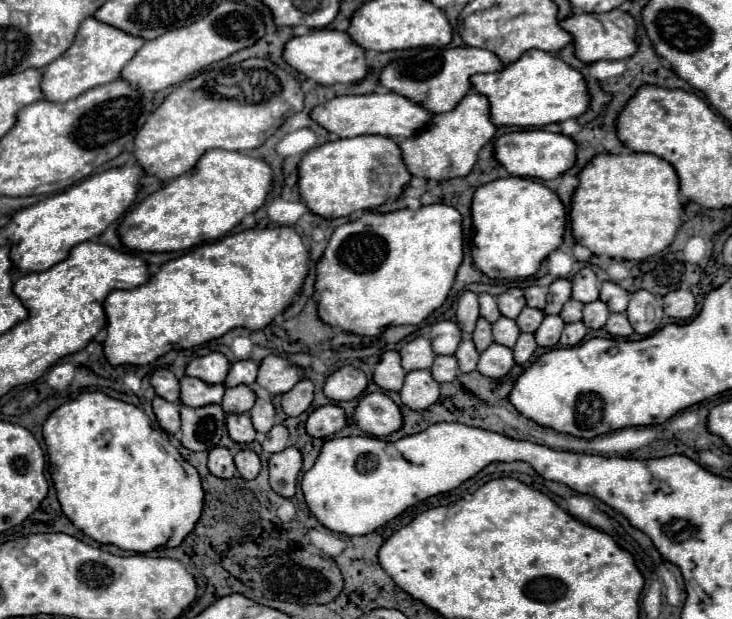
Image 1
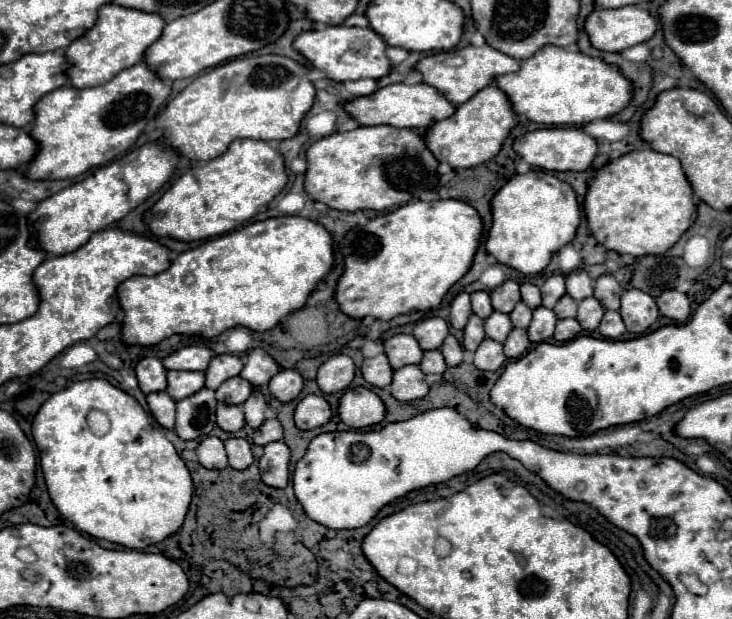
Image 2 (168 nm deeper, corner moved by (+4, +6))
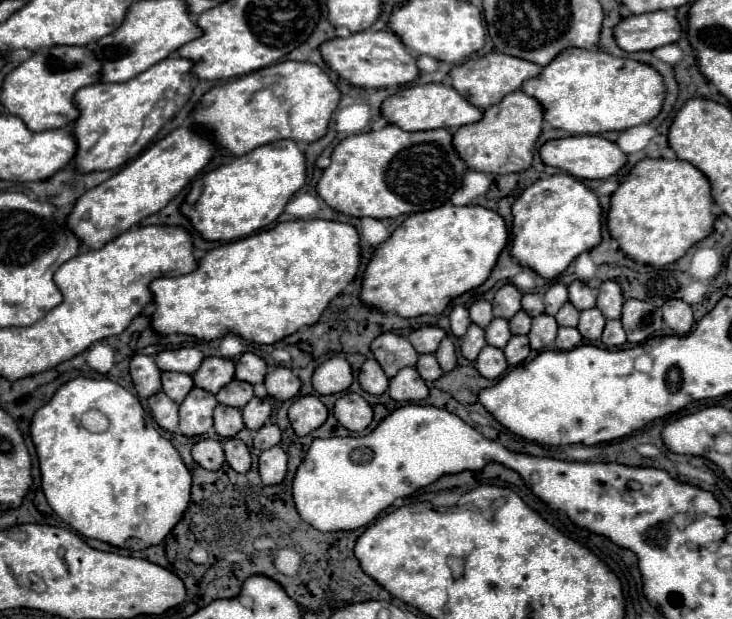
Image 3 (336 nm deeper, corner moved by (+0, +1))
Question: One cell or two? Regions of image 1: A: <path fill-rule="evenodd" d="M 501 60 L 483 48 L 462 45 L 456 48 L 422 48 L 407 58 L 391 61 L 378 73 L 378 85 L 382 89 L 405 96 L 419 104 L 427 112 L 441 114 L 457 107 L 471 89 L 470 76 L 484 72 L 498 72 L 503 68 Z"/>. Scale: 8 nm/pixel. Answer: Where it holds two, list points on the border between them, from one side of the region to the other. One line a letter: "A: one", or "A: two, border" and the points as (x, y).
A: one

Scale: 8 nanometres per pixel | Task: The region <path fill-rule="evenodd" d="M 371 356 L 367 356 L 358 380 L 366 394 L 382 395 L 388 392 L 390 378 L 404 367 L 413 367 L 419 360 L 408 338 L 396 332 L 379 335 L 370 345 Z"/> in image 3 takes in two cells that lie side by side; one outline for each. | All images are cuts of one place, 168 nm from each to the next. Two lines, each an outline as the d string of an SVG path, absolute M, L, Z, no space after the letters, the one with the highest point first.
M396 332L379 335L370 345L371 357L374 357L385 371L387 378L393 378L404 367L413 367L419 360L408 338Z
M367 356L364 362L358 372L358 383L361 384L362 393L366 391L366 394L382 395L388 392L390 378L387 378L379 362L371 356Z

